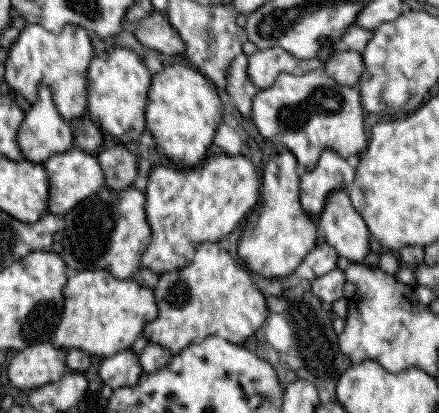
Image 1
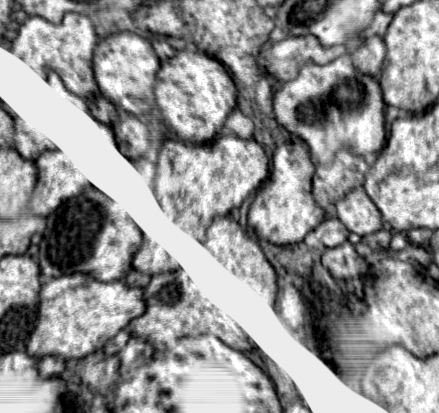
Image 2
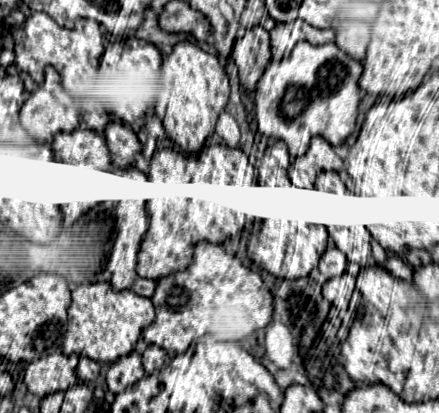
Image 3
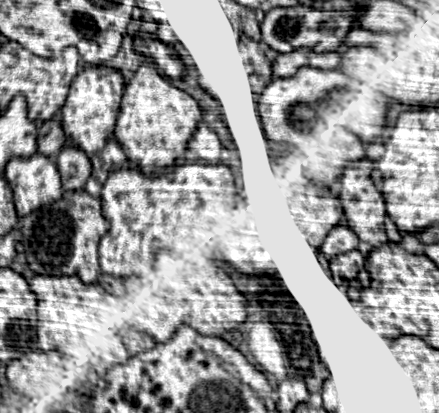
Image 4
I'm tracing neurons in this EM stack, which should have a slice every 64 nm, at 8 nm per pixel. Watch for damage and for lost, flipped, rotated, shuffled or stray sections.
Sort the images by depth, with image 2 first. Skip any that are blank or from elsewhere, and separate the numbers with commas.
2, 1, 3, 4

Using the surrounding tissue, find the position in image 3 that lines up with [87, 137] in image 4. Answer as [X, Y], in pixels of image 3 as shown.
[129, 111]

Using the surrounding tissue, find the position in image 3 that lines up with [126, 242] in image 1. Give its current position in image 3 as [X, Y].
[124, 254]

